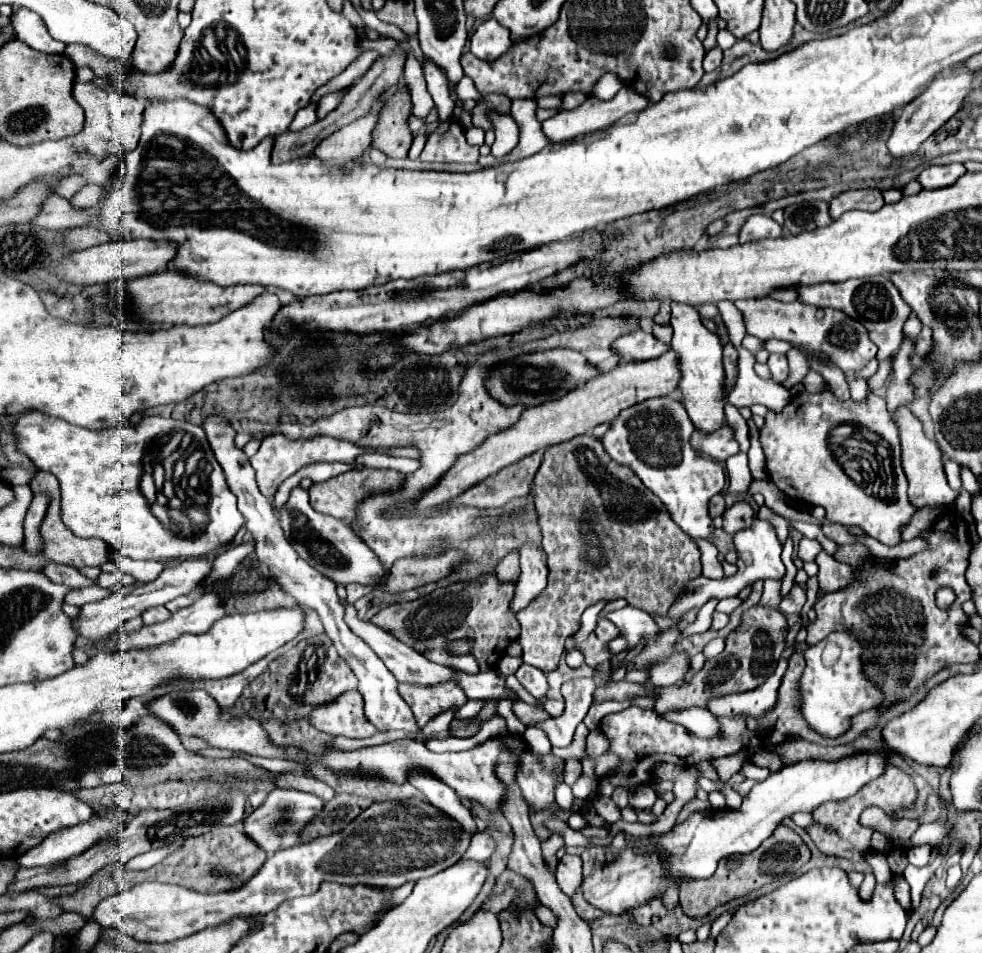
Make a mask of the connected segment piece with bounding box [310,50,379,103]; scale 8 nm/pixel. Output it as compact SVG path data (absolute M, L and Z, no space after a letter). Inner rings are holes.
M367 50L362 53L342 73L331 79L331 81L325 85L319 87L313 94L310 103L318 103L321 97L354 83L357 78L362 77L367 72L377 57L379 57L379 53L374 50Z

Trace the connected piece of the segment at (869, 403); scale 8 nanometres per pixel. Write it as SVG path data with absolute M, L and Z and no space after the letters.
M823 391L823 393L815 393L815 395L813 393L795 395L795 397L791 397L791 401L787 403L787 407L781 413L773 413L773 411L767 413L765 427L761 429L761 445L763 445L763 451L765 451L765 457L767 457L767 475L779 487L779 491L785 493L789 499L803 501L807 505L821 505L827 511L825 519L829 523L839 523L839 525L845 525L845 527L859 527L859 529L867 531L867 535L879 539L885 545L891 545L893 547L893 545L899 545L903 541L901 539L901 533L903 533L903 529L907 527L907 523L911 521L911 517L915 515L917 509L911 507L911 503L907 501L907 477L905 477L903 467L901 467L899 431L897 431L897 425L895 425L893 417L887 413L885 399L883 397L879 397L875 393L869 393L863 401L853 401L853 399L841 401L831 391Z

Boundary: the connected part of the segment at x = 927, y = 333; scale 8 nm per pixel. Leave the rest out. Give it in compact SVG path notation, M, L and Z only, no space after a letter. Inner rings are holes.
M923 327L921 333L919 333L919 337L915 339L915 353L917 353L917 357L923 357L923 355L927 355L933 349L933 343L931 341L933 341L931 329L929 327Z

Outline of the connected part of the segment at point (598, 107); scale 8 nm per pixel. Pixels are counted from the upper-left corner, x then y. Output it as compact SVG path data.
M625 85L625 87L621 87L621 91L611 101L601 101L601 99L589 97L583 105L579 105L575 109L563 109L563 111L555 113L551 119L543 121L543 131L553 143L567 141L567 139L575 139L575 135L599 131L599 129L609 127L613 123L631 123L637 119L639 111L643 111L647 105L649 105L649 99L645 95L641 95L635 89Z

